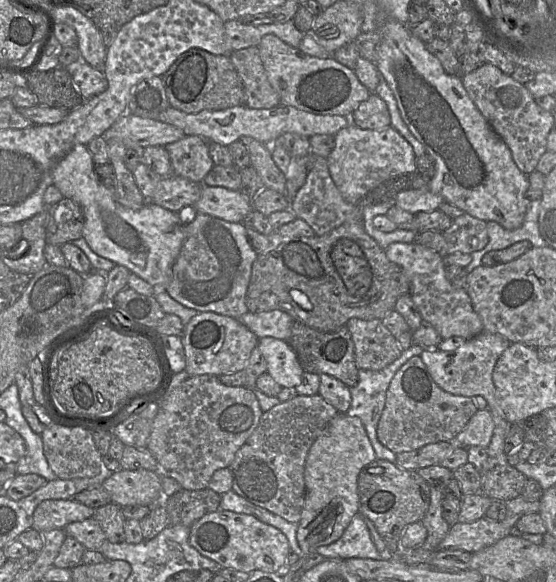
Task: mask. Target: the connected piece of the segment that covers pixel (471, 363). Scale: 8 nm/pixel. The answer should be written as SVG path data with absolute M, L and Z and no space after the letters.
M483 330L478 335L466 339L453 351L433 348L425 349L420 355L432 379L444 391L465 397L482 396L487 401L487 409L494 420L494 431L487 447L486 472L500 464L507 464L505 463L504 442L511 424L500 407L492 375L498 358L510 344L511 342L504 336Z

